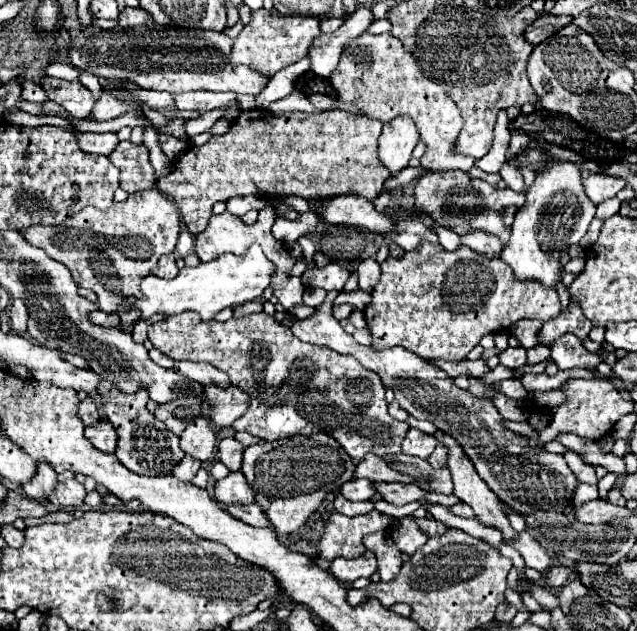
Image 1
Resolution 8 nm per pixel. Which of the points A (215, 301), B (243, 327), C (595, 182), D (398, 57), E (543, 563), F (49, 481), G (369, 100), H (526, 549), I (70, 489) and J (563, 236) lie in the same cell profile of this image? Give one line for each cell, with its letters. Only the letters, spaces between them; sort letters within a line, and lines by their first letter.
A
B
C
D G
E H
F
I
J

